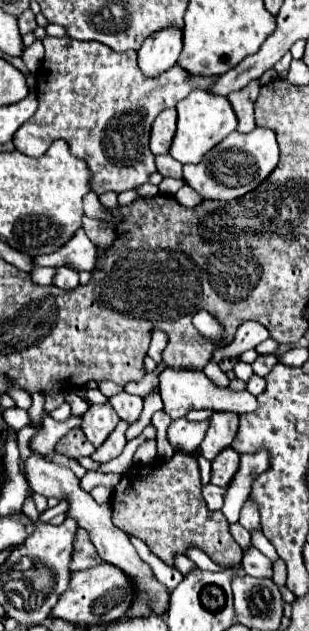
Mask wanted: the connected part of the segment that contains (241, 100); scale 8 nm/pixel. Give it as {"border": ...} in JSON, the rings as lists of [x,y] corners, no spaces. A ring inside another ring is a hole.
{"border":[[[253,80],[249,86],[245,86],[245,90],[237,90],[237,92],[233,92],[233,94],[229,94],[229,98],[227,98],[227,100],[231,102],[233,110],[235,110],[237,120],[239,120],[237,132],[241,132],[241,134],[247,134],[247,132],[251,132],[251,130],[255,128],[253,102],[255,102],[259,90],[261,90],[259,82]]]}

